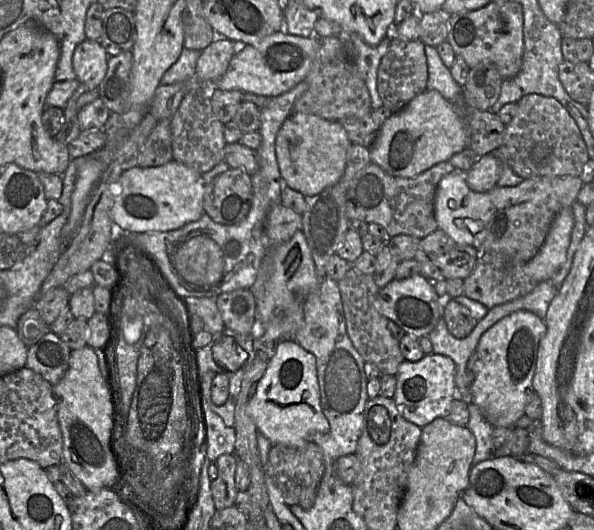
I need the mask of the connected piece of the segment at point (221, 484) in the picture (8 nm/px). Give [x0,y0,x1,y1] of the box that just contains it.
[211,454,237,510]

